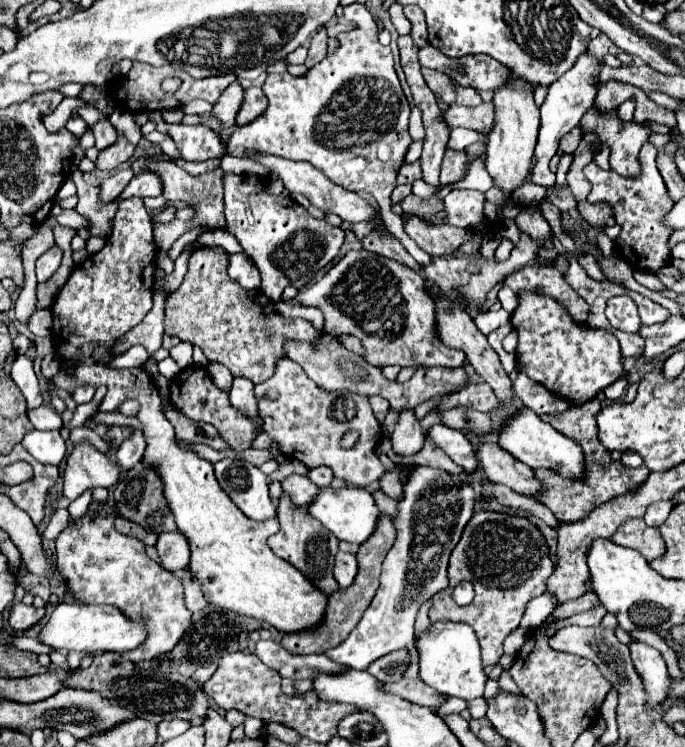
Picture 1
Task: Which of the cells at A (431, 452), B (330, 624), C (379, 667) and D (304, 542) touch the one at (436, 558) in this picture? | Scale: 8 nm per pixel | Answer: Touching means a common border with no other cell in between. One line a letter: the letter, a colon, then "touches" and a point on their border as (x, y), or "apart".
A: touches (438, 468)
B: touches (376, 589)
C: touches (384, 655)
D: apart

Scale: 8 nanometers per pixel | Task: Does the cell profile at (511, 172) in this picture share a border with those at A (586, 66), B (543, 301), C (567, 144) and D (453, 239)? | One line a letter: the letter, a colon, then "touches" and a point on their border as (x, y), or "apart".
A: touches (536, 143)
B: apart
C: apart
D: apart

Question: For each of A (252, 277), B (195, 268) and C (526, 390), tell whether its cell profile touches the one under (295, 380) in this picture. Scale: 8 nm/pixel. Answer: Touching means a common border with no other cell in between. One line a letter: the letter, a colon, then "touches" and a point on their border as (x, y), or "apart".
A: apart
B: touches (273, 374)
C: apart

